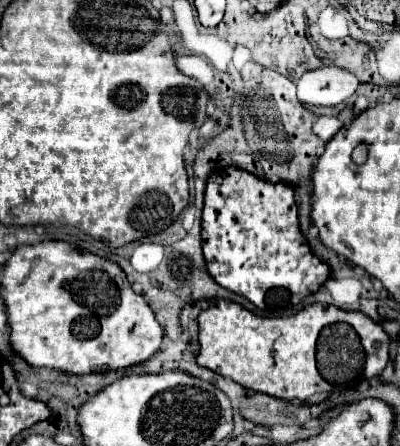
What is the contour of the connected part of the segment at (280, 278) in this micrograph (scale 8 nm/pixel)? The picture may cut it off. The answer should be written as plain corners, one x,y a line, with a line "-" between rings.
227,167
209,177
203,207
203,255
211,277
225,289
247,297
255,307
267,311
271,317
287,317
299,311
305,297
321,289
331,277
331,269
309,247
299,231
299,217
295,205
295,191
287,183
271,183
259,179
243,169

